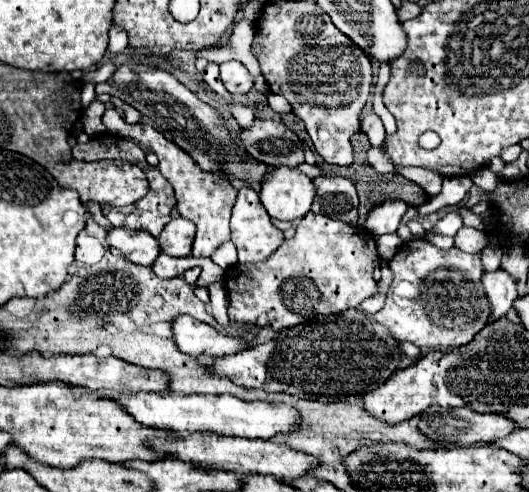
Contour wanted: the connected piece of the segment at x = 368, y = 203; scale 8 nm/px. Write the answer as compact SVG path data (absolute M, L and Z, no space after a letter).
M356 132L352 136L352 148L354 148L354 164L350 166L334 166L334 164L320 164L324 168L324 174L326 176L344 176L348 180L354 182L356 190L358 190L358 198L360 198L360 206L358 206L358 224L364 226L366 222L366 216L368 212L372 212L372 208L376 208L376 204L382 204L386 200L404 200L406 204L412 204L412 206L418 206L418 204L424 204L428 200L426 192L412 180L406 180L404 176L398 176L398 174L378 174L372 166L368 166L368 160L366 160L366 150L370 148L370 142L366 138L364 132Z

